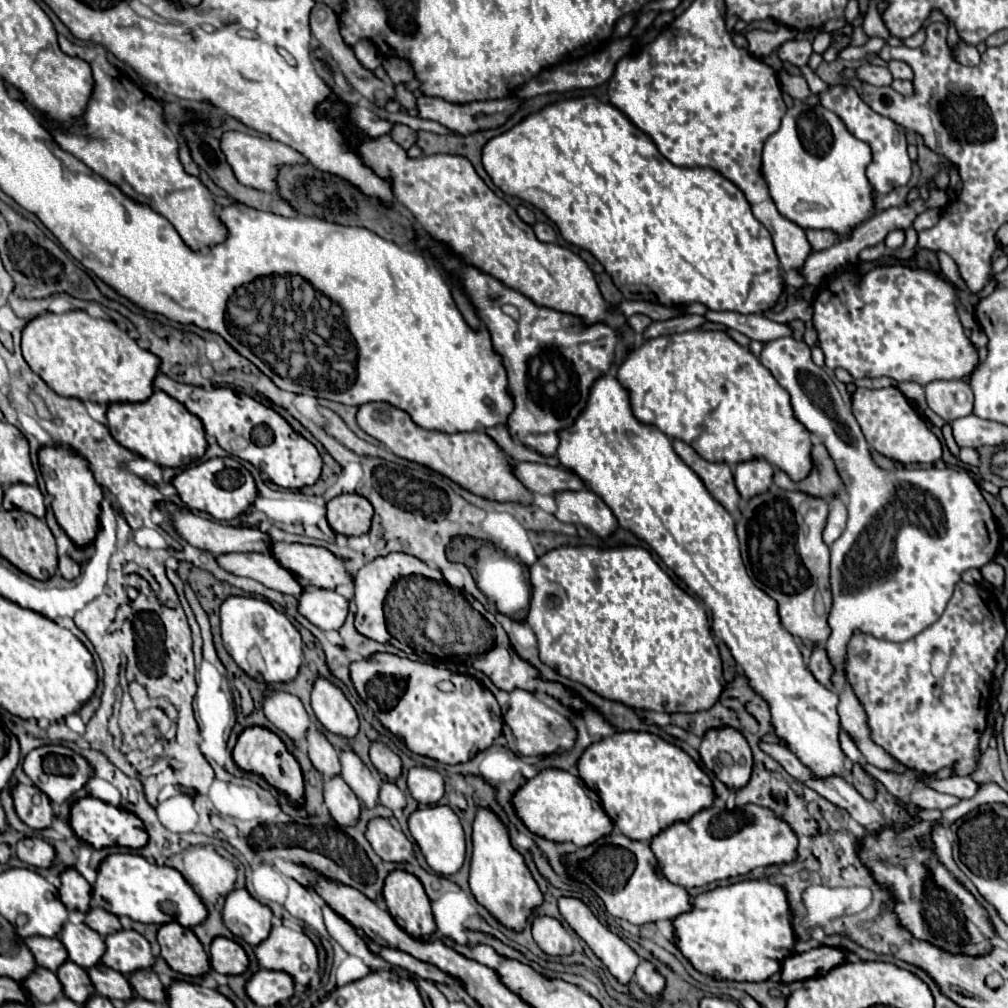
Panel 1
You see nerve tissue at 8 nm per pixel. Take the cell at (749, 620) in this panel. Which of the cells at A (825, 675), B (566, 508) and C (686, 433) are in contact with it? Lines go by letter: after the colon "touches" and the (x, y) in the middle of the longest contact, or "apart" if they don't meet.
A: touches (817, 678)
B: touches (605, 504)
C: touches (633, 413)

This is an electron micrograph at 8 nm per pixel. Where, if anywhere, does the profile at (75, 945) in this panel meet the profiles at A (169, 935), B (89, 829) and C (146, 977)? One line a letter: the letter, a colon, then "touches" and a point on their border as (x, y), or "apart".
A: apart
B: apart
C: apart

